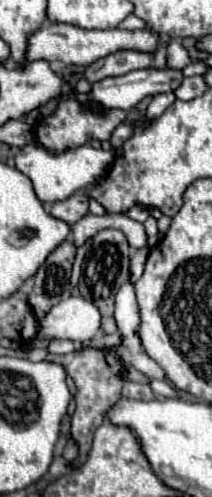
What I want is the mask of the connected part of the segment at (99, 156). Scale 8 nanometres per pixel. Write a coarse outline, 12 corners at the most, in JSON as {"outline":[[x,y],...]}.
{"outline":[[32,143],[16,169],[44,203],[110,173],[114,151],[82,145],[50,155]]}

